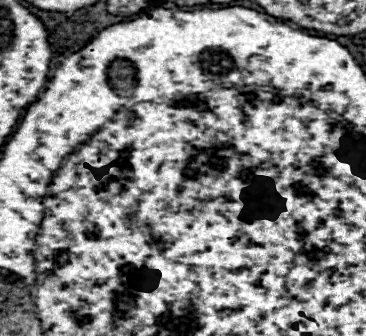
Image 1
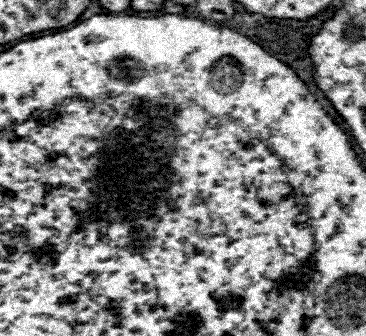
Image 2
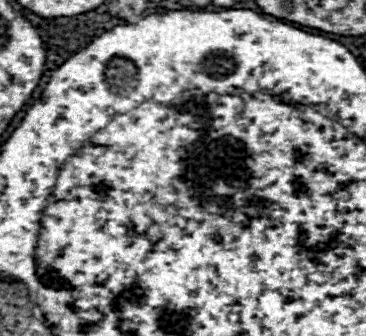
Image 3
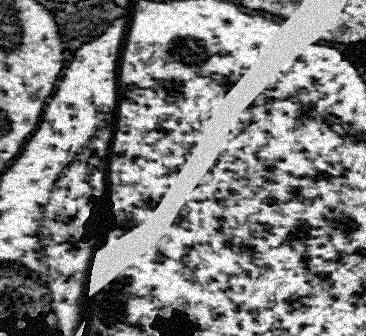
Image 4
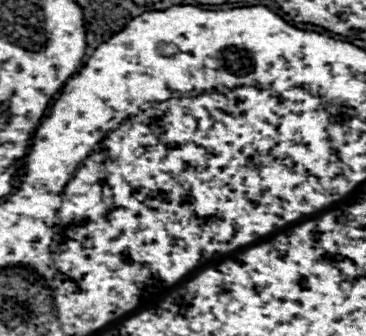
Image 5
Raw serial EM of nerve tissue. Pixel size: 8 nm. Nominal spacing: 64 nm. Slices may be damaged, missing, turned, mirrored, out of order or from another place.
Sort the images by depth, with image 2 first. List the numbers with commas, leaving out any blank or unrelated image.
2, 3, 1, 4, 5

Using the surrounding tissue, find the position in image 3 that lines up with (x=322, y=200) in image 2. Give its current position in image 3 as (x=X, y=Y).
(x=28, y=203)

